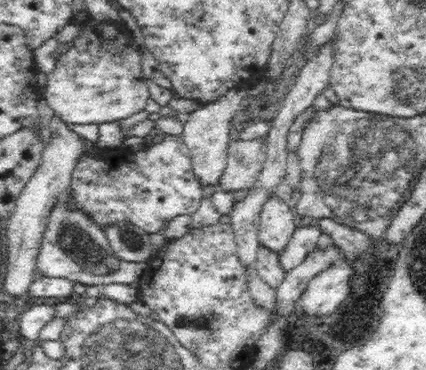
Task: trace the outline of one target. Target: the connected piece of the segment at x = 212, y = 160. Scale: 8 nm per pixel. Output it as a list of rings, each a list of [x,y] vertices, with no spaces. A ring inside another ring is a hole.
[[[232,89],[218,101],[207,103],[189,113],[188,121],[183,124],[181,137],[189,148],[193,173],[204,186],[217,184],[224,168],[226,168],[228,142],[230,142],[230,122],[232,122],[236,111],[240,109],[240,101],[247,95],[248,93],[244,90]]]

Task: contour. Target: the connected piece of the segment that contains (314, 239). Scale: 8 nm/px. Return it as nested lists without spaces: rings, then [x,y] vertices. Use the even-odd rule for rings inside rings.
[[[298,222],[288,244],[284,247],[284,250],[279,252],[279,261],[282,268],[288,272],[295,266],[302,264],[304,258],[317,248],[321,233],[321,229],[317,226],[311,224],[310,226],[302,226]]]

